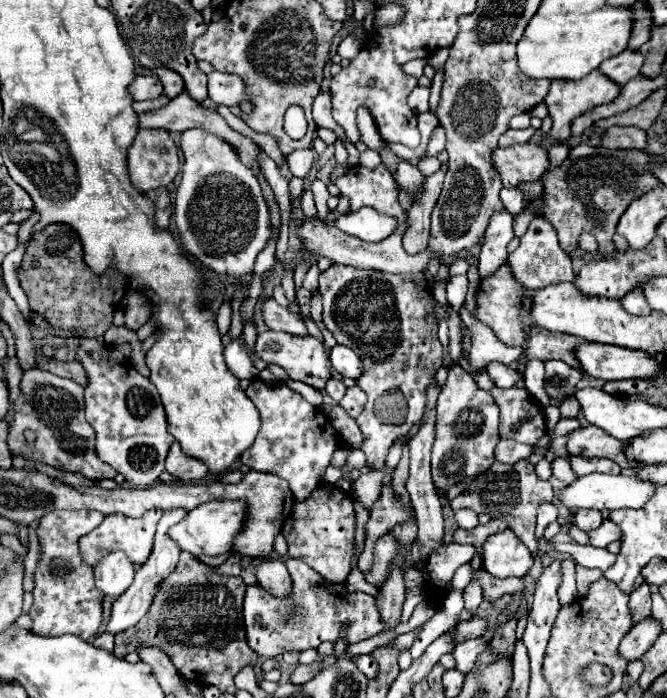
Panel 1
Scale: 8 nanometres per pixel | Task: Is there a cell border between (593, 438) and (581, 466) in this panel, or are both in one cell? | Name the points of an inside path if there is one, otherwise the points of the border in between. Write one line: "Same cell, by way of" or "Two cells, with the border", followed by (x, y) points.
Two cells, with the border (572, 457), (587, 457), (588, 459), (598, 458), (614, 460), (617, 464), (619, 464), (619, 466), (622, 469)

